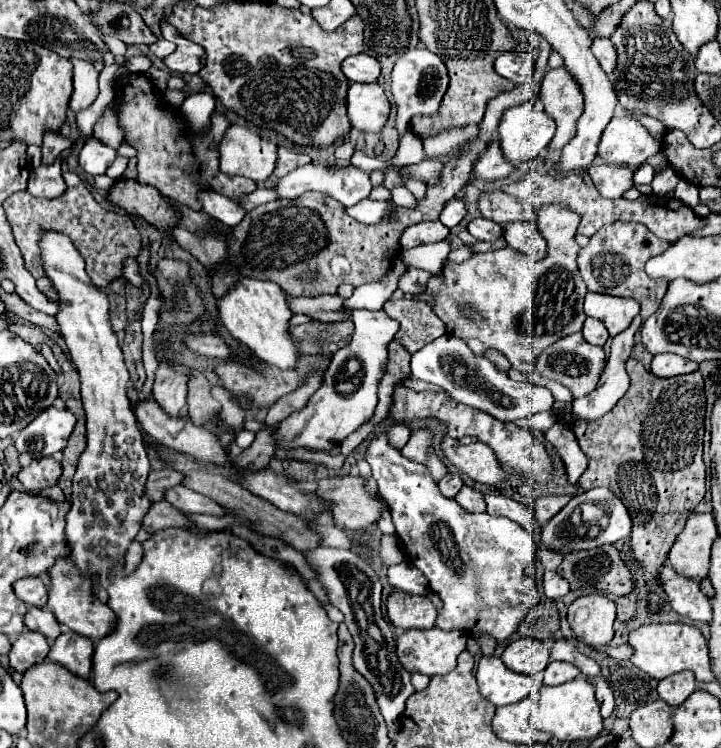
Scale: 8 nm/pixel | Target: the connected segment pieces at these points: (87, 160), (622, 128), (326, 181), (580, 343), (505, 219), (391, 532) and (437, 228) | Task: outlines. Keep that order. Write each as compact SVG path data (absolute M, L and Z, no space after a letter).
M89 138L79 152L79 166L91 176L105 174L105 170L113 164L113 160L115 160L115 150L105 148L97 138Z
M625 114L607 124L597 154L609 164L639 166L659 150L661 144L649 134L649 130L637 118L633 118L633 114Z
M307 164L307 166L301 166L301 168L289 172L287 176L283 176L277 184L277 192L283 198L297 198L309 190L327 194L333 200L341 202L343 206L353 206L371 194L371 180L369 180L367 172L363 172L361 168L355 168L355 166L337 168L337 166L325 166L325 164Z
M575 332L571 336L565 336L561 340L557 340L555 344L551 344L549 348L545 348L545 352L541 352L535 358L535 370L551 380L561 382L563 386L567 386L575 398L589 394L597 380L599 380L599 372L605 364L605 352L601 346L593 346L589 342L585 342L581 332Z
M499 190L483 194L479 200L479 210L487 220L493 220L499 224L509 224L509 222L519 222L519 220L535 222L533 214L525 212L521 202L515 196L503 194Z
M383 510L381 518L379 518L379 530L385 534L385 536L395 536L395 526L391 522L391 516L389 516L389 510Z
M439 220L437 222L425 222L425 224L415 224L415 226L409 226L401 238L399 238L399 244L403 250L409 250L409 248L415 248L415 246L421 246L421 244L429 244L429 242L439 242L443 238L449 236L449 228L441 226Z

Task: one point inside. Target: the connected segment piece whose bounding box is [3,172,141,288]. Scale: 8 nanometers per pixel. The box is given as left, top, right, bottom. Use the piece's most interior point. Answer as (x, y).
(109, 237)

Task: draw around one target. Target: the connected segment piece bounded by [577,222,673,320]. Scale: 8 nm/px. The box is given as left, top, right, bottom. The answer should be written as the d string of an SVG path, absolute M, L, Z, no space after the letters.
M613 222L601 226L599 232L595 232L585 248L579 250L577 266L581 272L583 282L587 284L589 292L597 294L609 294L609 296L625 296L635 298L641 304L641 318L647 320L651 314L657 312L669 280L649 278L645 274L645 262L651 256L659 256L665 252L673 242L659 240L649 228L641 224L629 224L629 222Z

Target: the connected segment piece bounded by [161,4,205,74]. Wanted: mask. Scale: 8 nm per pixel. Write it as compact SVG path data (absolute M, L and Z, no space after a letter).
M169 4L169 6L165 8L163 18L161 18L163 38L177 44L177 50L165 58L165 64L167 64L167 68L169 68L171 72L197 74L197 72L203 68L203 64L205 64L205 48L199 46L199 44L195 44L195 42L191 42L191 40L187 40L187 38L183 38L183 36L165 20L165 18L173 12L173 6L175 6L175 4Z

